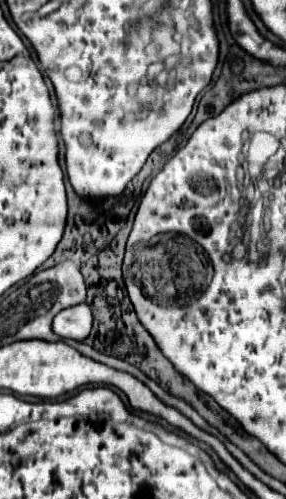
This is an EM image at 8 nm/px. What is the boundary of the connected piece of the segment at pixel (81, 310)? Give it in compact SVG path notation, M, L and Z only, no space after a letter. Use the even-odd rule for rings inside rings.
M76 304L58 312L52 320L52 330L60 338L84 340L92 330L92 312L88 304Z

